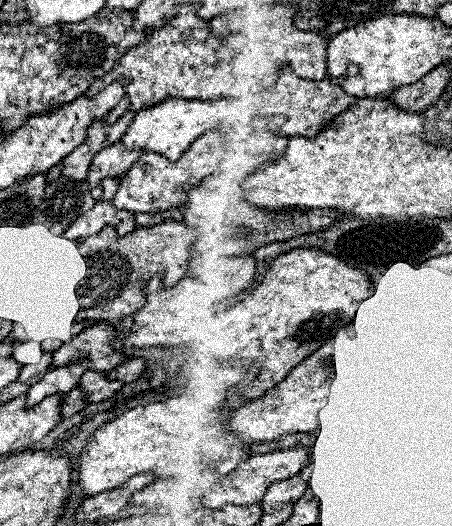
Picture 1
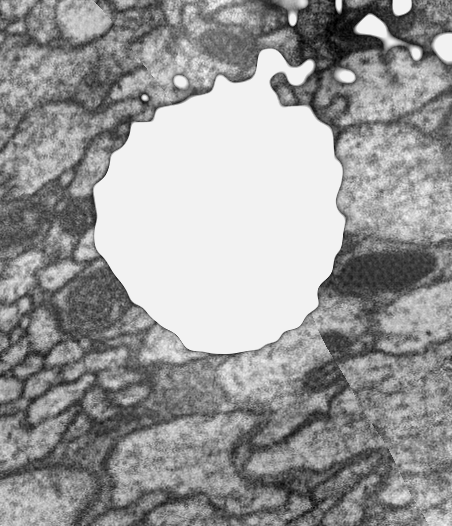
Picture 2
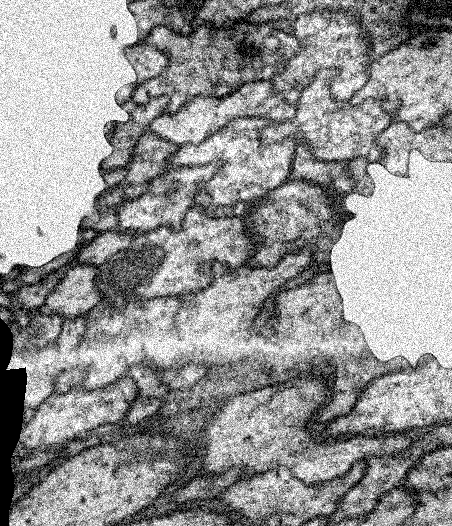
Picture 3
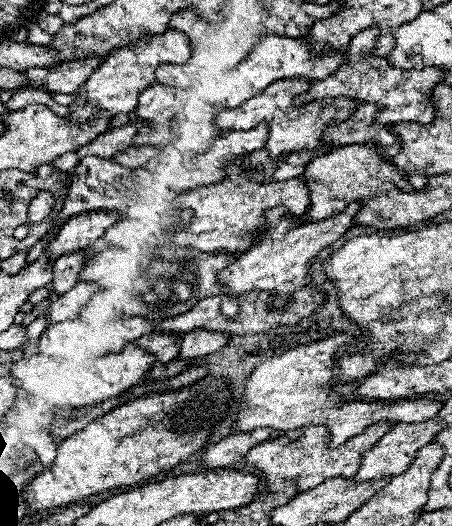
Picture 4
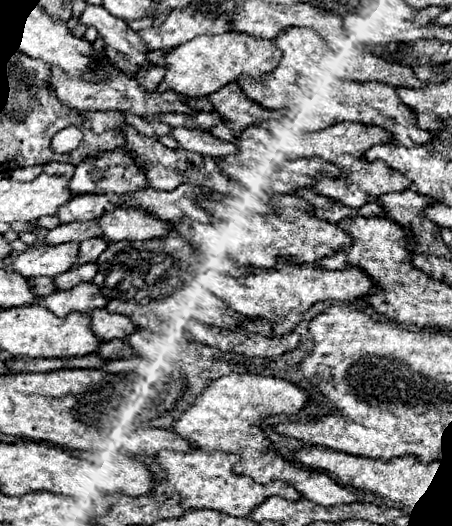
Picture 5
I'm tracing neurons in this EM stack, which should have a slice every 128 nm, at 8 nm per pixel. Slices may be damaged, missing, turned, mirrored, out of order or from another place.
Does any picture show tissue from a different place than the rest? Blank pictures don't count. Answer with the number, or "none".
none

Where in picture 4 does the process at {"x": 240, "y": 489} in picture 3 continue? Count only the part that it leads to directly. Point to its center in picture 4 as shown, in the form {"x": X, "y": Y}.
{"x": 307, "y": 453}

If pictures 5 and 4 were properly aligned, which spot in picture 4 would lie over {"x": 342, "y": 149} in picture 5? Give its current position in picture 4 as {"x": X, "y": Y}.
{"x": 302, "y": 92}

